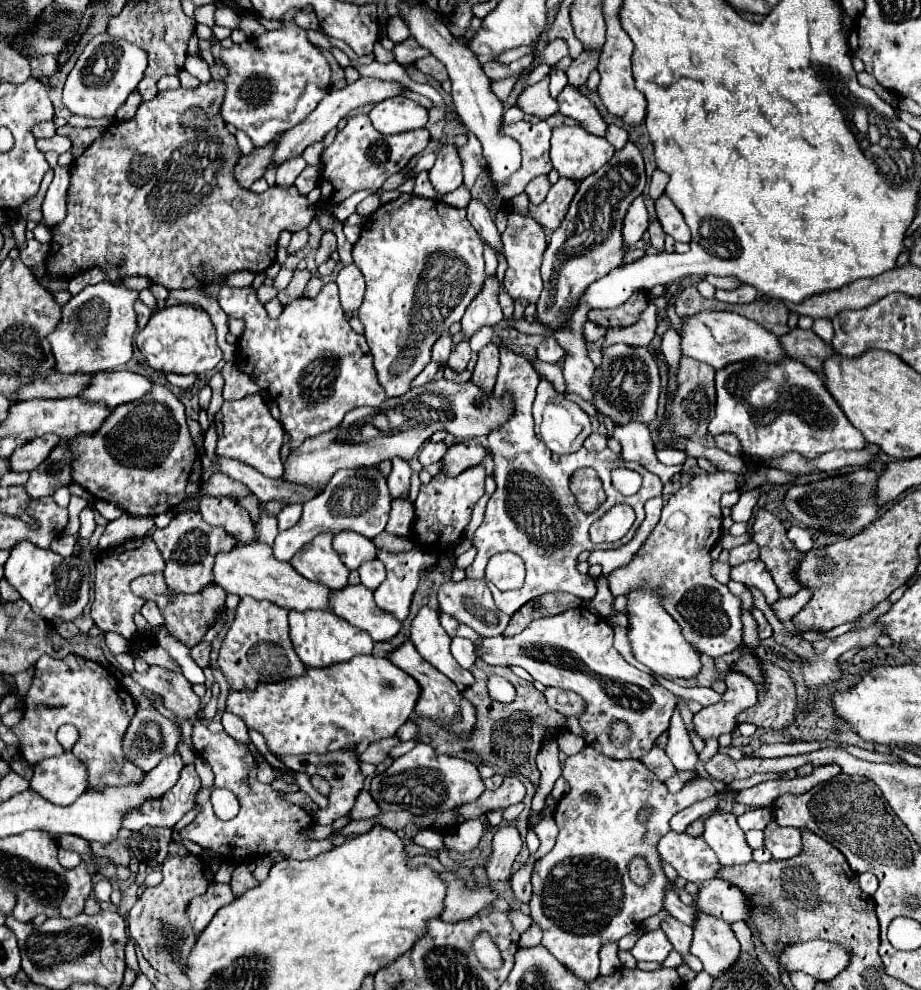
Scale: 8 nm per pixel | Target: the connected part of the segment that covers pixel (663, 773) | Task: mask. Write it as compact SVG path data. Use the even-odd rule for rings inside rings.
M666 732L658 738L658 742L652 746L652 750L648 752L648 756L644 760L640 760L650 772L654 772L658 776L658 780L668 780L672 774L676 774L676 768L672 766L672 762L668 760L666 752L664 752L664 746L666 746Z

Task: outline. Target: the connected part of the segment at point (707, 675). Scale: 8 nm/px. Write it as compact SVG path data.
M704 656L702 664L704 664L702 672L696 678L692 678L692 680L674 680L674 682L680 684L680 686L710 686L716 680L716 676L718 676L716 670L714 670L714 660Z

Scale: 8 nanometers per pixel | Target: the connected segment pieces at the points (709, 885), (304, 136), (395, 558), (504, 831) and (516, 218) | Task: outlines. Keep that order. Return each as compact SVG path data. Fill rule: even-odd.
M722 878L706 880L700 886L696 906L708 914L714 914L714 916L726 920L728 924L732 924L736 920L746 922L752 914L752 904L750 904L748 896L744 896L740 892L740 888L736 888L734 884L722 880Z
M360 78L358 82L346 86L346 88L340 88L340 90L330 90L328 96L324 96L324 100L316 106L316 112L312 112L312 116L308 116L308 120L302 120L300 124L296 124L294 128L290 128L288 132L284 132L280 136L280 140L276 140L276 148L274 148L274 156L272 156L272 164L274 168L278 168L282 162L294 158L294 156L300 156L304 152L306 146L310 144L316 144L320 142L332 128L336 128L336 124L346 118L352 110L360 108L360 106L366 106L366 104L376 104L376 102L382 102L390 96L398 96L404 88L394 84L394 82L382 82L382 80L376 80L376 78Z
M414 548L404 554L388 554L378 550L378 558L386 566L386 580L378 590L374 590L374 600L382 610L392 612L398 620L404 620L410 612L410 602L418 586L420 572L424 572L424 568L434 564L438 558L432 556L432 552L424 552L424 548Z
M502 826L496 830L492 839L492 856L486 866L488 878L492 882L506 882L512 876L510 866L521 848L522 840L514 826Z
M520 214L508 216L508 228L502 234L504 256L508 262L504 286L508 294L516 298L526 298L528 302L536 302L542 292L540 264L546 248L528 248L524 242L524 232L520 232Z

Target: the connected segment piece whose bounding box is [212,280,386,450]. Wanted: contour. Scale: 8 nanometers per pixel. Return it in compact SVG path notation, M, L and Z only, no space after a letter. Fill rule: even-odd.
M212 280L212 286L218 288L220 308L228 314L228 318L244 320L244 332L238 338L238 354L244 354L238 362L240 370L252 376L252 380L268 390L280 408L280 424L284 434L290 438L290 450L296 450L306 438L318 436L320 432L330 432L336 424L342 422L344 414L360 408L360 406L380 406L386 396L382 386L376 382L376 372L372 366L372 352L362 334L354 332L348 324L344 310L340 308L338 288L334 282L324 284L322 292L316 298L296 298L284 306L282 314L272 320L264 304L256 296L256 288L230 288L224 286L224 280Z

